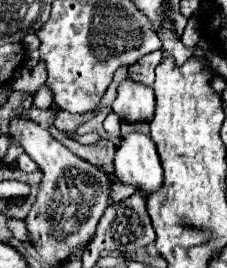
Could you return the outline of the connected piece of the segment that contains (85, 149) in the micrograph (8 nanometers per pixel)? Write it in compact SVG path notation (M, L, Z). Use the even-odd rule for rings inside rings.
M67 136L63 146L67 146L73 154L77 154L77 156L81 156L81 158L89 160L91 164L97 164L97 166L113 164L113 158L115 158L115 152L117 152L117 146L111 140L105 140L105 138L101 138L95 144L79 144L77 140Z

